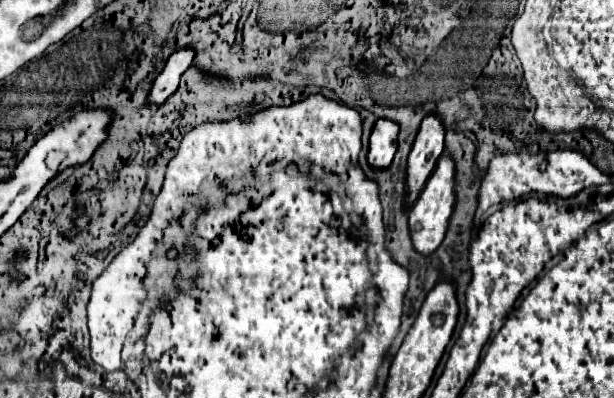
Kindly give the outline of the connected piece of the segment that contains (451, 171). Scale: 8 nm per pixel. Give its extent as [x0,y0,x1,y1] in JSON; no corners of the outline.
[410,152,456,254]

